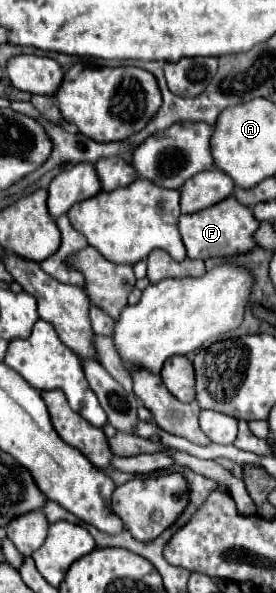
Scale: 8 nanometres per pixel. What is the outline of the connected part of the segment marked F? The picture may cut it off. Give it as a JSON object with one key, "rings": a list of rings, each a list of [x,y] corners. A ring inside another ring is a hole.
{"rings":[[[233,196],[225,198],[223,202],[205,208],[195,214],[181,214],[179,218],[179,232],[183,238],[183,244],[187,248],[189,258],[231,258],[237,254],[251,252],[255,244],[255,230],[259,228],[259,222],[255,220],[251,208],[239,204]]]}

